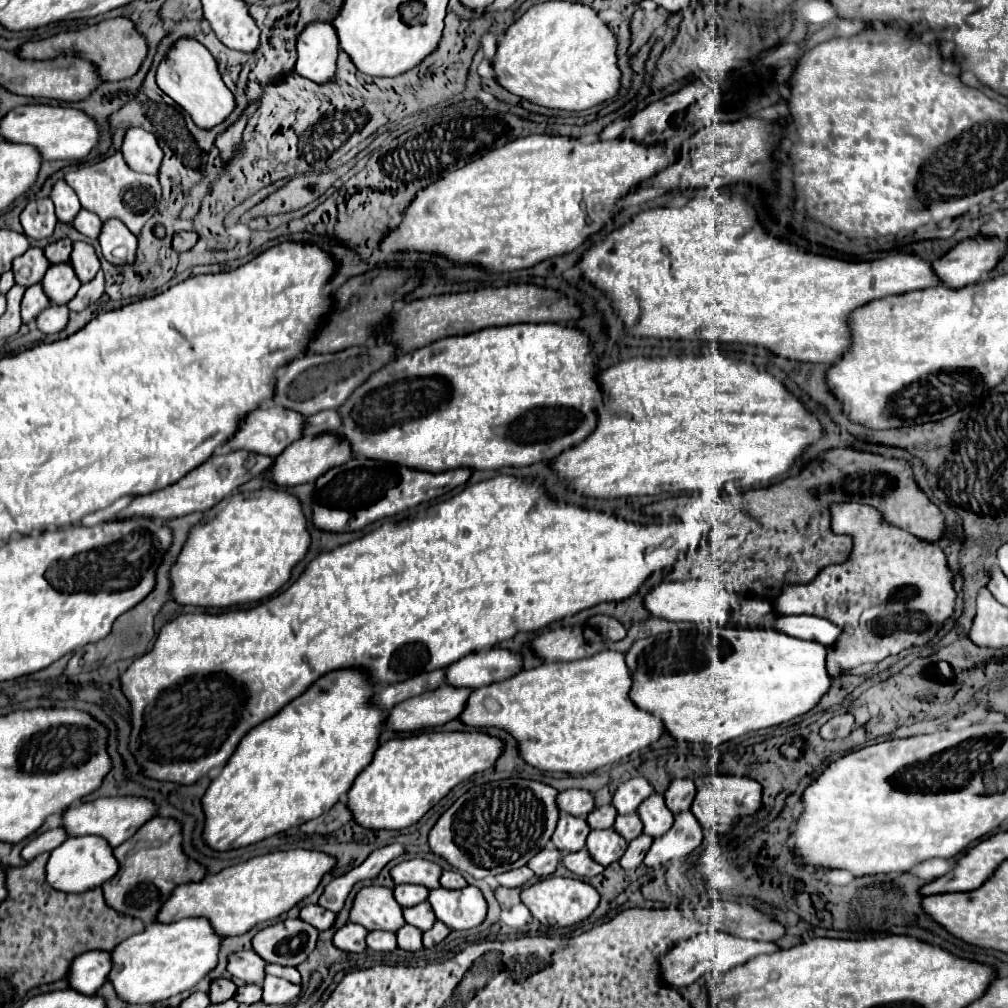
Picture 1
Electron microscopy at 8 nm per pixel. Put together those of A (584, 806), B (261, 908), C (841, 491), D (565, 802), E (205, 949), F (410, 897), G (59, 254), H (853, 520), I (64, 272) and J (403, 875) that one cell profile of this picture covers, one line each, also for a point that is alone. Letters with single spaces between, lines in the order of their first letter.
A D
B
C
E
F
G
H
I
J

